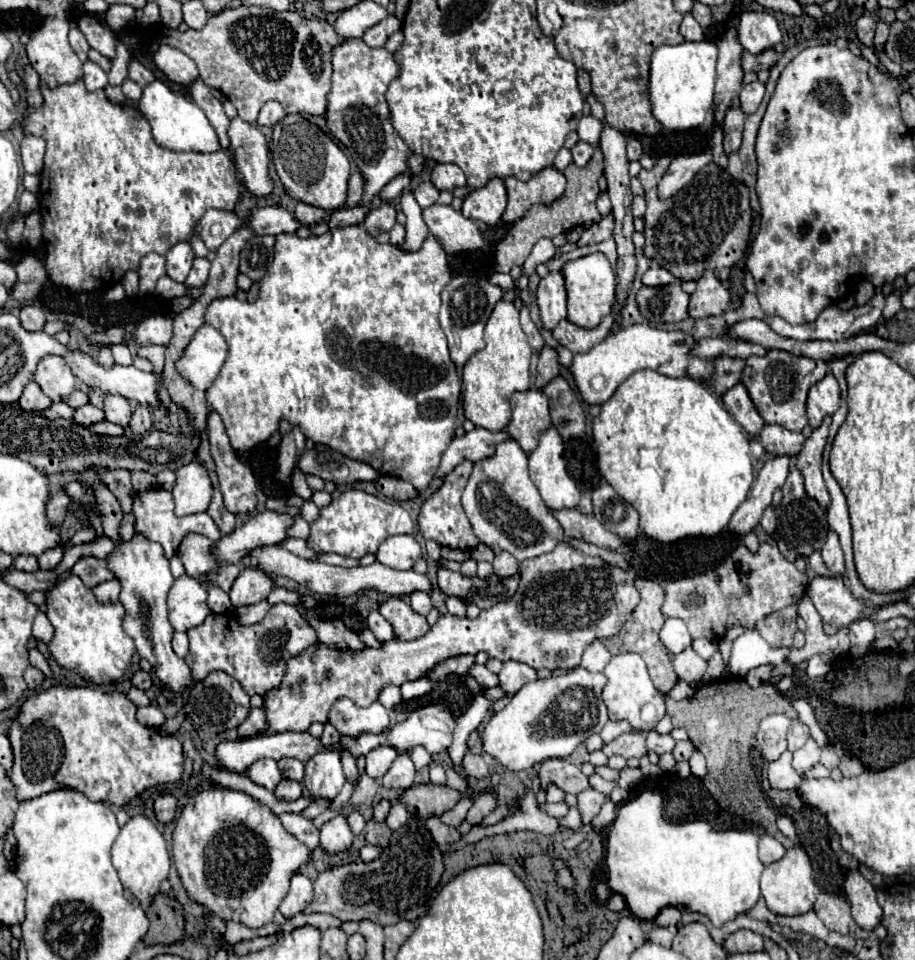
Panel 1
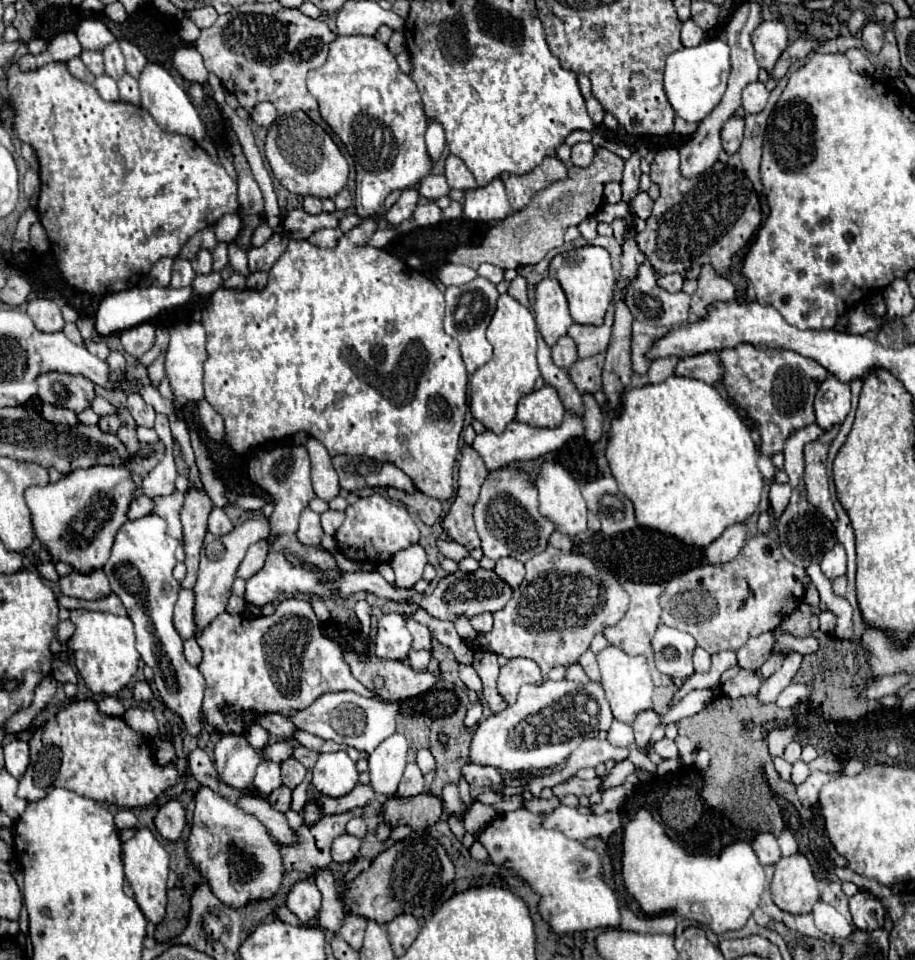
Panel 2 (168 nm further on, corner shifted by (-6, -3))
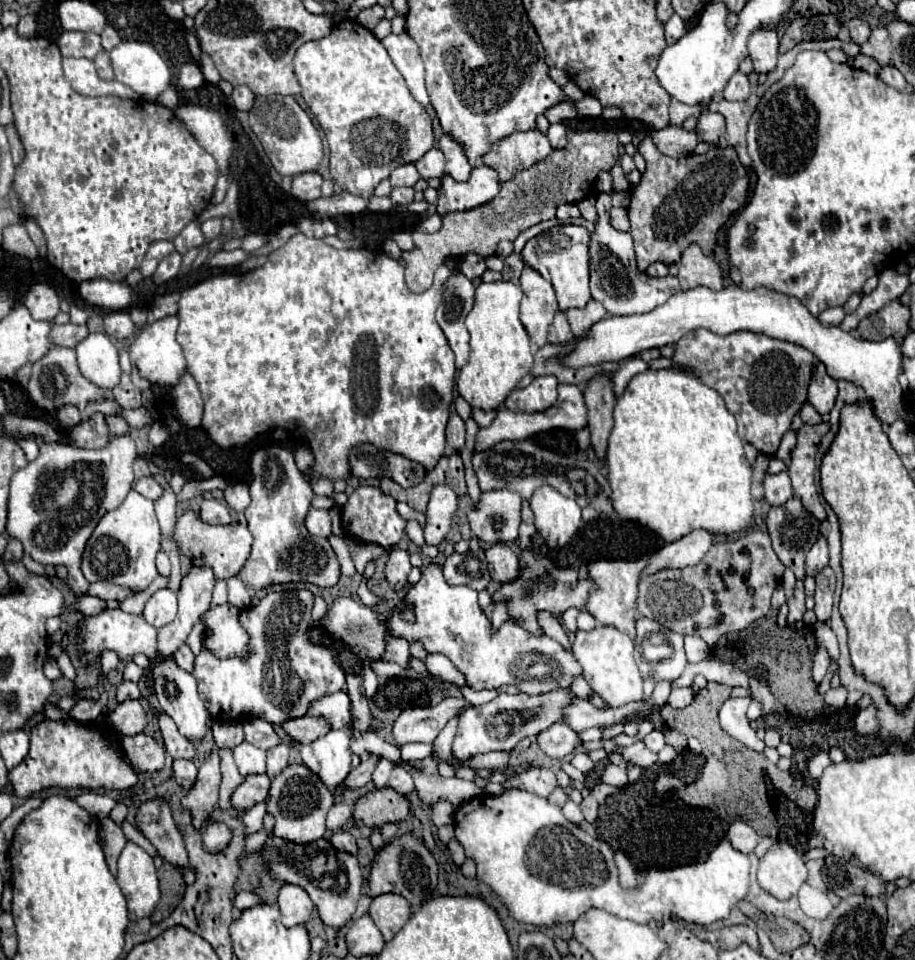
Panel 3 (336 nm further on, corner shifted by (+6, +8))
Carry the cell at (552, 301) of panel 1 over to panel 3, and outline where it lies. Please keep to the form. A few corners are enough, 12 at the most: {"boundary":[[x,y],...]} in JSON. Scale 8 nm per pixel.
{"boundary":[[524,266],[520,320],[532,342],[544,346],[558,310],[554,288]]}

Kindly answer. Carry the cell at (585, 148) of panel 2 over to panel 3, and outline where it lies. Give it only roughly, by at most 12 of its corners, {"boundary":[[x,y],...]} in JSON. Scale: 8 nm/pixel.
{"boundary":[[552,124],[548,140],[554,150],[568,144],[568,130],[564,124]]}

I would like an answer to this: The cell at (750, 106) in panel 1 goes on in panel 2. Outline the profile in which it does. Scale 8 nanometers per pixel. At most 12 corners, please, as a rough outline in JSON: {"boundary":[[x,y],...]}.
{"boundary":[[760,81],[742,91],[746,113],[760,113],[766,107],[768,91]]}

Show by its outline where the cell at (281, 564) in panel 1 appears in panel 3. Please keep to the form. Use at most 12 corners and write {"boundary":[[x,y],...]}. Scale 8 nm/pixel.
{"boundary":[[192,512],[176,520],[180,552],[216,578],[244,566],[246,524],[210,526]]}

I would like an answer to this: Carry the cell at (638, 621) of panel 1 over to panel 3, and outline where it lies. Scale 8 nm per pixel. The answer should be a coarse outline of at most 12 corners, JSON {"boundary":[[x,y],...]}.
{"boundary":[[648,558],[588,566],[598,592],[586,610],[636,636],[636,598]]}

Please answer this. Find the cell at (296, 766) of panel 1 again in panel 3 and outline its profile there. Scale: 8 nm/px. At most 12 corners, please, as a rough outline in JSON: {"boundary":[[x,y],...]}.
{"boundary":[[278,744],[268,750],[268,776],[288,766],[290,748]]}

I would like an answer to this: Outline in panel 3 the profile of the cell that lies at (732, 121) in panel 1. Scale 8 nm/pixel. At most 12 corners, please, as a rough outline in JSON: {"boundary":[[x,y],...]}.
{"boundary":[[704,110],[698,120],[700,140],[716,146],[724,132],[722,114]]}

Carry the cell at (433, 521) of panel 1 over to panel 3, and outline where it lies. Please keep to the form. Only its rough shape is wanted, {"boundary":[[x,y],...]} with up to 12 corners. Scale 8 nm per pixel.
{"boundary":[[454,412],[446,426],[446,444],[462,452],[466,426]]}

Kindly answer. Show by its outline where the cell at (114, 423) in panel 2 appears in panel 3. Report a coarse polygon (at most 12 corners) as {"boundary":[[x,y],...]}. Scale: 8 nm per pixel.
{"boundary":[[106,416],[112,436],[128,434],[128,424],[120,416]]}

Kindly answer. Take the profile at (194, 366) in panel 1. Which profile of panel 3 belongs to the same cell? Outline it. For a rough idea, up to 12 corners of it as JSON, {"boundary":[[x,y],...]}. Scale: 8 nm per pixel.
{"boundary":[[178,316],[130,340],[130,360],[152,384],[172,388],[186,374]]}

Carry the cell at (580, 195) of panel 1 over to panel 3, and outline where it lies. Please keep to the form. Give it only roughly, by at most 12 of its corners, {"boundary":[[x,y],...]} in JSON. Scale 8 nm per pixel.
{"boundary":[[614,132],[568,146],[518,172],[484,206],[414,232],[402,252],[412,292],[446,258],[496,254],[500,240],[586,198],[616,162]]}

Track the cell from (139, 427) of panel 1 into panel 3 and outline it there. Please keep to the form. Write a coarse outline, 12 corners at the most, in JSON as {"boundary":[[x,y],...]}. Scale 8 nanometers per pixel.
{"boundary":[[128,374],[112,390],[122,408],[140,408],[140,392]]}

